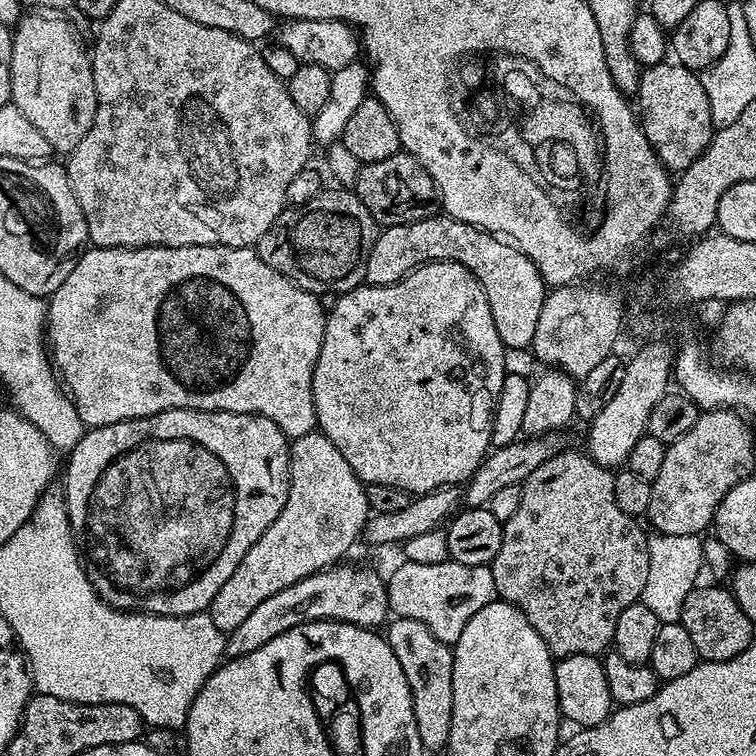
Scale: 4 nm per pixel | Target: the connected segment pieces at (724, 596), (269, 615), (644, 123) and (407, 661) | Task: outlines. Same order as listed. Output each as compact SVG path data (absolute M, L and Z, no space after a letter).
M716 587L720 588L693 588L690 594L686 594L686 602L682 602L682 614L679 618L679 623L684 624L690 633L694 650L698 650L700 660L704 662L734 658L742 654L742 650L746 650L746 646L754 640L754 625L750 618L746 618L746 614L742 614L735 596L727 587Z
M343 564L315 572L313 576L294 582L294 586L278 590L278 594L270 594L266 602L259 604L240 625L227 633L224 656L231 658L254 654L254 650L258 650L258 646L266 646L270 638L278 638L278 634L286 634L286 630L307 624L310 620L341 620L363 628L379 629L379 624L383 625L390 616L385 577L380 577L372 568L355 568L352 564Z
M675 62L647 65L641 71L640 85L636 91L635 99L640 100L640 108L638 104L640 126L644 129L646 138L653 150L656 151L658 159L664 163L669 173L685 172L704 153L714 135L710 98L706 98L706 90L702 86L700 76Z
M396 616L387 628L386 639L390 650L394 650L394 658L402 662L402 674L406 674L406 682L410 682L418 738L425 753L443 753L450 738L450 718L454 718L453 649L438 638L434 638L428 627L422 622L414 622L414 618Z

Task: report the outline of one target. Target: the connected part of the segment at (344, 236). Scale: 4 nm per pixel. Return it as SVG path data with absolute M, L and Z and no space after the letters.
M321 191L319 196L305 204L285 207L270 226L270 230L266 230L266 234L262 234L260 241L254 245L254 251L262 258L262 262L266 262L266 266L278 270L278 274L290 278L307 292L319 294L324 291L335 291L343 294L365 283L366 258L370 258L370 250L374 250L378 225L370 210L366 210L366 206L356 197L355 191L328 191Z

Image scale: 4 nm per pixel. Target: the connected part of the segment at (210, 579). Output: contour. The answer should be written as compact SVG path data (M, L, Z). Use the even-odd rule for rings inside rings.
M171 408L156 416L143 416L141 420L123 420L110 426L88 428L82 439L70 450L68 477L62 491L68 503L68 517L73 529L85 528L92 535L88 552L112 575L120 588L140 599L139 607L158 616L189 616L203 612L214 602L214 594L222 590L230 574L238 570L238 562L246 558L246 550L262 538L264 531L278 518L284 503L288 501L290 483L290 440L274 422L265 416L246 412L197 412L195 408Z

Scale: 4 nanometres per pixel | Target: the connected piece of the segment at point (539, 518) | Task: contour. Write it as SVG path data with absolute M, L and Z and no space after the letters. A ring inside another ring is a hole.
M564 450L557 451L556 455L549 456L546 462L542 462L542 466L538 466L538 470L534 470L526 477L522 485L522 502L518 506L518 514L513 514L511 518L503 521L504 533L502 534L502 550L498 550L498 554L493 558L490 565L492 573L494 574L494 582L496 583L496 595L506 604L512 604L519 610L526 618L526 622L530 622L532 629L539 634L542 642L546 642L546 646L552 651L553 657L563 658L566 656L573 656L574 654L586 654L587 656L600 656L612 644L614 638L614 626L618 626L618 618L622 614L622 610L626 610L626 606L637 603L644 595L644 587L646 586L646 574L650 574L650 554L648 553L648 536L646 532L640 529L641 521L634 516L627 516L622 514L622 510L618 510L618 506L614 502L614 475L609 469L600 465L594 460L587 451L581 452L564 452Z

